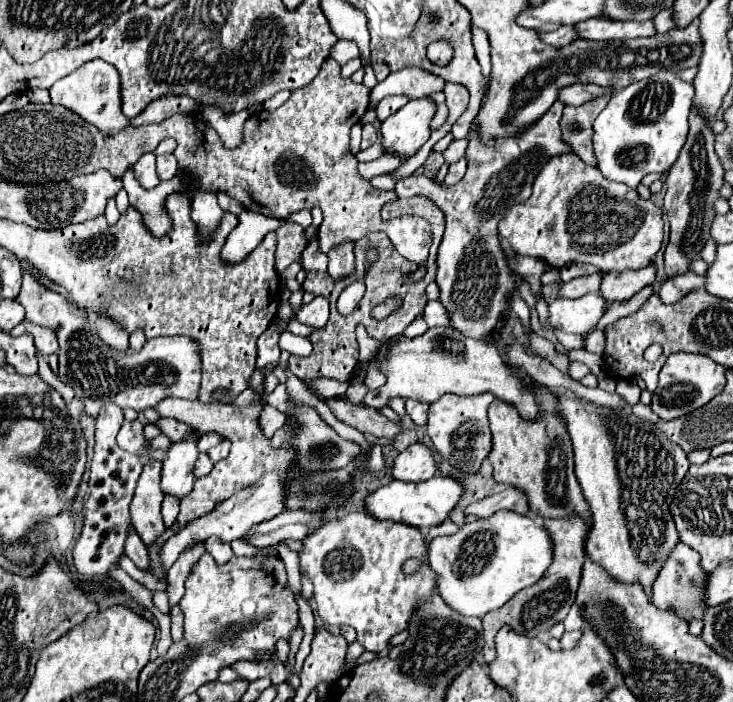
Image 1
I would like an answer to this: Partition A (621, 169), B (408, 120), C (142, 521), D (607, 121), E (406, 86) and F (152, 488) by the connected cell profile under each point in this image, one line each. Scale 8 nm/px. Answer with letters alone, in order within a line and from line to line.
A D
B
C F
E

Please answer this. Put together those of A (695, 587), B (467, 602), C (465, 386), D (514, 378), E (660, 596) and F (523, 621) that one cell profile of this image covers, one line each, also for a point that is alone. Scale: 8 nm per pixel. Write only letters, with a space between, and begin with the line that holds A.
A E
B
C D
F

